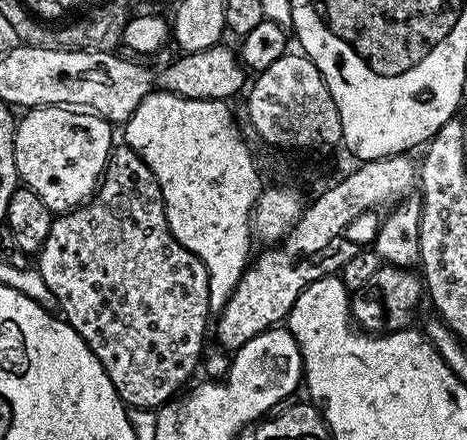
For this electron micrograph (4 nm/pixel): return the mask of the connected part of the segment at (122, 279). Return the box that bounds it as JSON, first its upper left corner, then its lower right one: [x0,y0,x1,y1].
[36,143,212,411]

